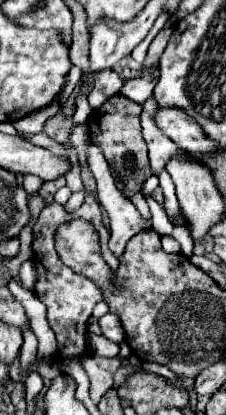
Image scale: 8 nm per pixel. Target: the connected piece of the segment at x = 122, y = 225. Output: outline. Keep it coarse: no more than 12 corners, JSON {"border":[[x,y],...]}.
{"border":[[89,139],[87,163],[111,219],[109,249],[121,257],[151,221],[117,191],[109,163]]}

